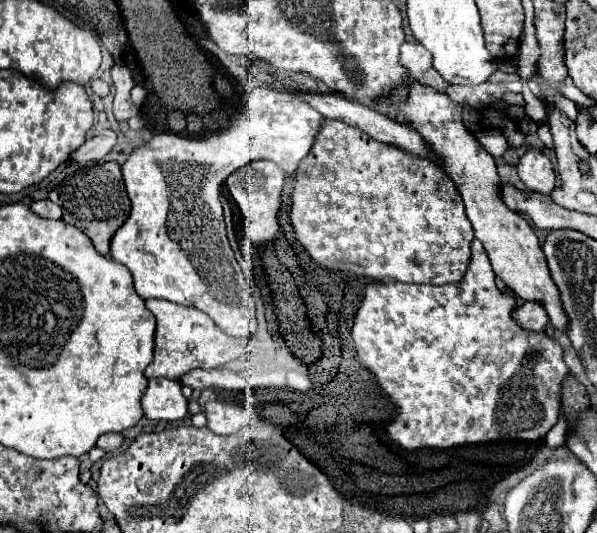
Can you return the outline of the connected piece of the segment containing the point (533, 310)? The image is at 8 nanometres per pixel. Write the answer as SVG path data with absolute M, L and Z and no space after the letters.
M526 301L522 307L514 311L514 319L524 329L532 329L532 331L544 331L544 325L548 323L546 309L538 301Z

